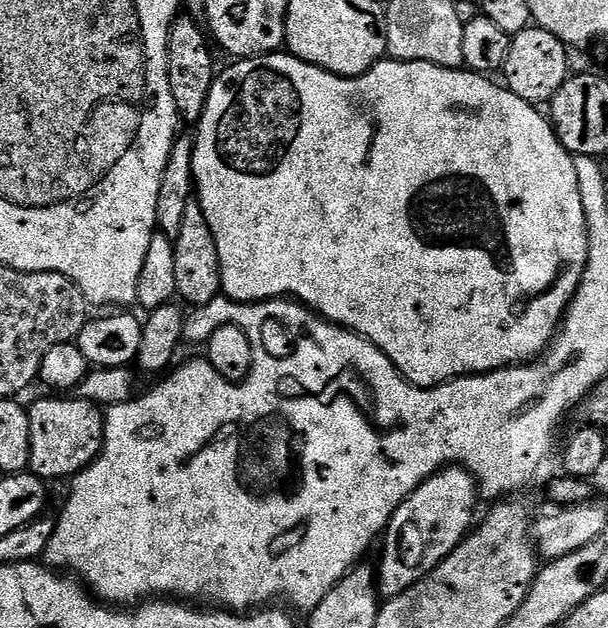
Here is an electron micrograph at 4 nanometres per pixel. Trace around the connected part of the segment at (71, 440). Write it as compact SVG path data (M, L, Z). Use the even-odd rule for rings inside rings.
M77 396L46 397L50 398L42 398L39 402L29 403L28 406L30 411L30 465L28 470L29 473L43 480L51 480L50 478L69 480L91 465L102 450L106 415L103 407L97 406L95 402L86 402Z

